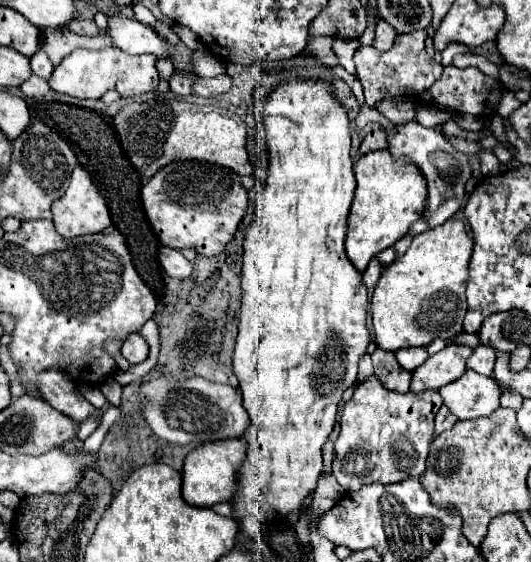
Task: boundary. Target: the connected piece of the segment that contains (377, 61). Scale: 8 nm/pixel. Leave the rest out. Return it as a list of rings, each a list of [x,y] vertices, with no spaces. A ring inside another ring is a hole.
[[[415,30],[409,34],[397,34],[391,50],[377,50],[373,46],[359,46],[355,50],[357,78],[363,84],[365,102],[373,106],[385,96],[415,96],[419,90],[427,90],[443,74],[443,64],[435,62],[425,48],[425,30]]]

